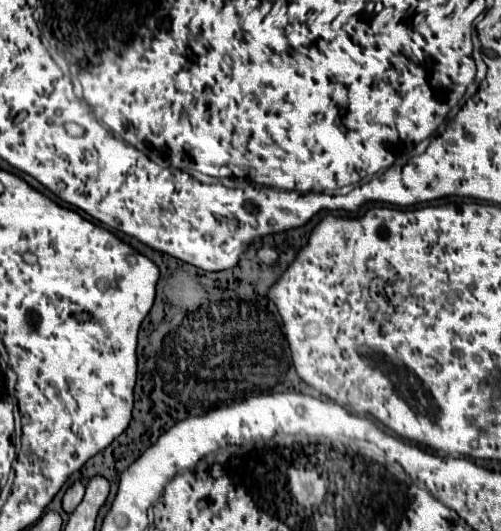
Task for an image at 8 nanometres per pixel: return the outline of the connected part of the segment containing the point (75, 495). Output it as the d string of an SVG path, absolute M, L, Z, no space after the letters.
M74 481L64 493L64 501L62 501L64 511L74 511L74 507L82 501L82 497L84 497L84 483L82 481Z

